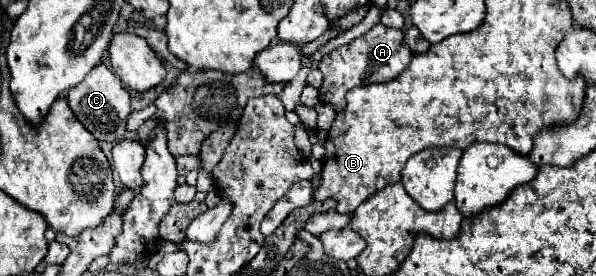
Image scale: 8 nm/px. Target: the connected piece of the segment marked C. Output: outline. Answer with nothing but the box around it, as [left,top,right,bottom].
[67,64,131,144]

